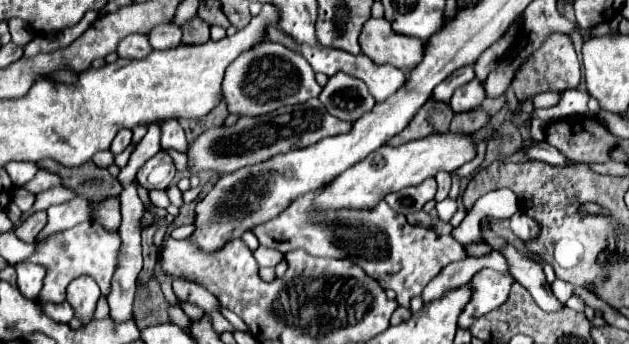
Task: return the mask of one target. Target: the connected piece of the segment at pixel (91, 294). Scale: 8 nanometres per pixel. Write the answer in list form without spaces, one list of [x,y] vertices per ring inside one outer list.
[[[79,275],[67,287],[67,301],[73,305],[75,317],[83,319],[83,323],[91,321],[99,295],[101,291],[97,283],[93,283],[93,279],[89,279],[87,275]]]

